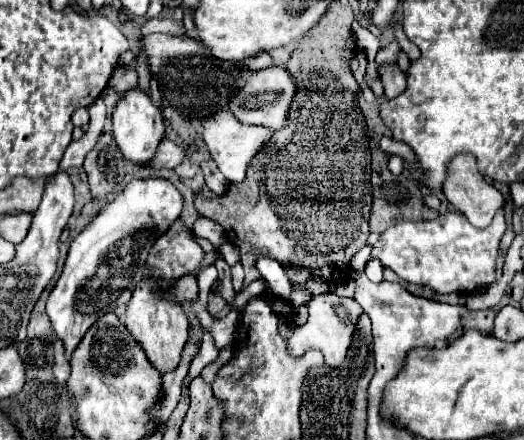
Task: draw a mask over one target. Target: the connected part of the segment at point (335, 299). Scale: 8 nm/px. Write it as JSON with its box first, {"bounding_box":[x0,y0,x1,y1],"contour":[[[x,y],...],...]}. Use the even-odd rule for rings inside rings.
{"bounding_box":[287,293,363,367],"contour":[[[325,293],[325,295],[311,299],[309,301],[309,319],[305,325],[297,327],[293,331],[293,335],[287,339],[287,353],[293,355],[294,358],[299,358],[304,354],[304,349],[319,349],[323,353],[327,365],[335,367],[347,355],[347,349],[353,339],[353,331],[355,331],[361,311],[363,309],[355,299],[345,299],[345,297],[339,297],[333,293]]]}

